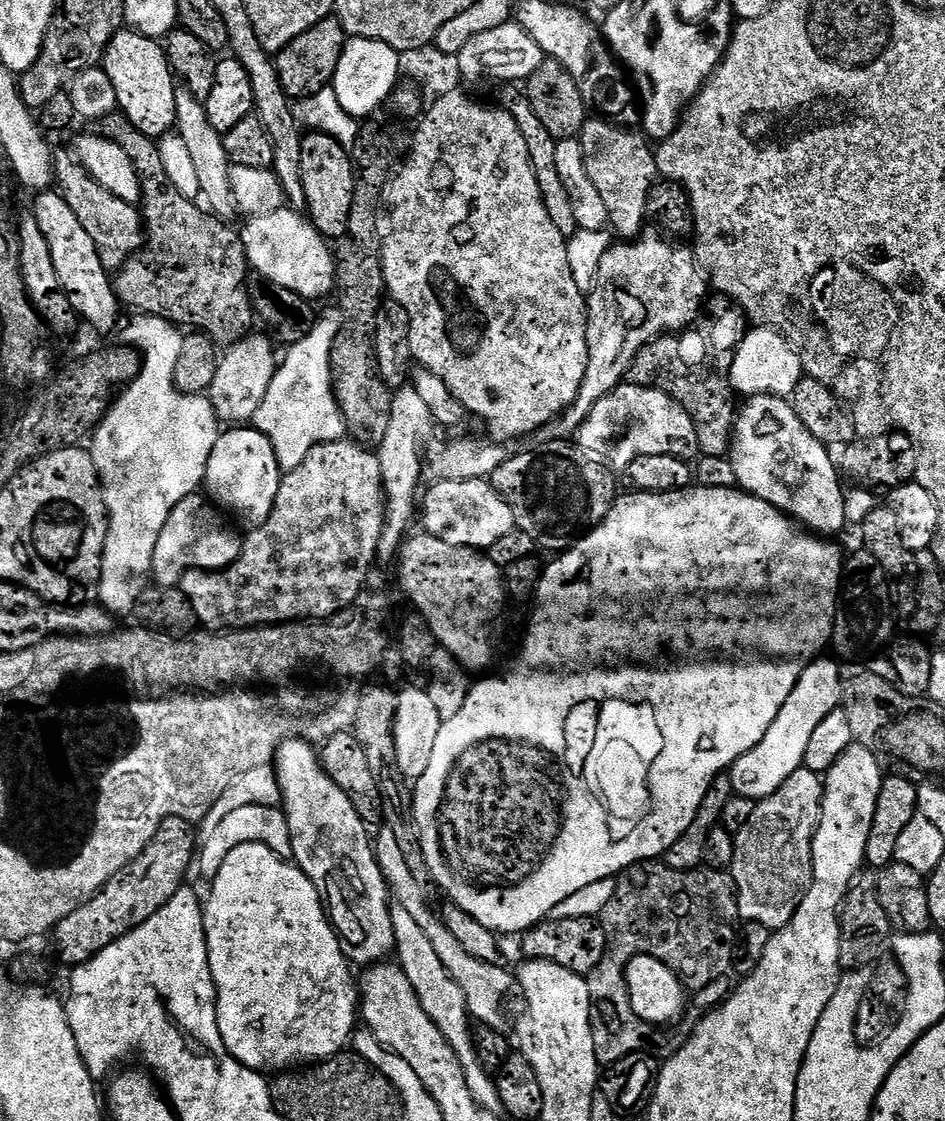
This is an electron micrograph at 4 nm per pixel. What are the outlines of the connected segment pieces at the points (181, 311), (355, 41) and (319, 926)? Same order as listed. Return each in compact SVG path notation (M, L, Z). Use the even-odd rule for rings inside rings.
M122 114L104 117L98 124L99 135L114 141L130 154L140 175L140 211L143 227L146 229L146 247L139 254L132 255L120 269L114 280L116 298L125 309L140 308L147 315L157 316L170 324L183 326L188 330L199 330L208 335L221 349L227 350L253 331L254 311L250 295L250 265L239 231L227 228L225 221L211 211L199 208L196 200L178 194L174 182L166 178L166 166L162 166L162 154L157 141L142 134Z
M361 36L351 37L344 45L332 83L340 106L357 120L371 117L368 115L376 111L383 102L385 104L399 85L398 78L402 74L399 60L400 54L388 43Z
M240 842L237 848L223 853L220 867L215 869L212 880L212 889L203 901L204 906L204 933L208 947L208 961L210 974L216 987L216 1013L218 1014L218 1030L222 1034L222 1042L228 1053L242 1066L253 1068L261 1074L279 1074L289 1070L299 1069L301 1066L311 1066L322 1060L330 1060L339 1056L349 1047L354 1036L354 1029L358 1024L358 980L354 975L350 962L344 957L342 941L336 935L336 929L326 911L322 893L314 886L309 876L297 868L295 863L279 856L274 849L259 842Z

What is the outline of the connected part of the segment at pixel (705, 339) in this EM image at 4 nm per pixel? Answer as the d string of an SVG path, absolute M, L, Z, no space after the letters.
M713 295L706 311L691 326L679 334L657 336L644 344L628 371L631 383L661 388L684 407L694 422L698 446L705 456L728 456L730 452L738 411L737 401L732 401L732 363L736 347L746 335L744 320L746 324L745 313L727 296Z

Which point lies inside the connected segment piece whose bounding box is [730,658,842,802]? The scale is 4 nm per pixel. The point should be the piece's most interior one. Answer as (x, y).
(759, 772)

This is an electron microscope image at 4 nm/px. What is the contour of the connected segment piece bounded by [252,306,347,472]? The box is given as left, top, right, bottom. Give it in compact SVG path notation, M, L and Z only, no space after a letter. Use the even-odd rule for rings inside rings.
M332 306L324 312L321 311L316 324L306 338L302 338L285 351L287 354L285 358L283 355L281 362L277 365L275 376L271 379L270 387L262 400L262 405L258 406L258 410L255 411L252 426L270 438L281 471L296 469L305 460L306 454L310 452L313 446L343 439L347 433L344 416L341 414L332 386L332 350L334 338L338 336L338 331L341 330L343 317L344 315L341 314L338 306Z

